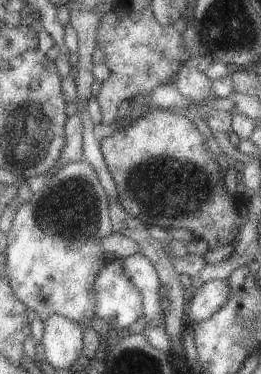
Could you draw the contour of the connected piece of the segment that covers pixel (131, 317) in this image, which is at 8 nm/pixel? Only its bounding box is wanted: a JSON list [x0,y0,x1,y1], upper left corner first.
[95,254,145,329]

